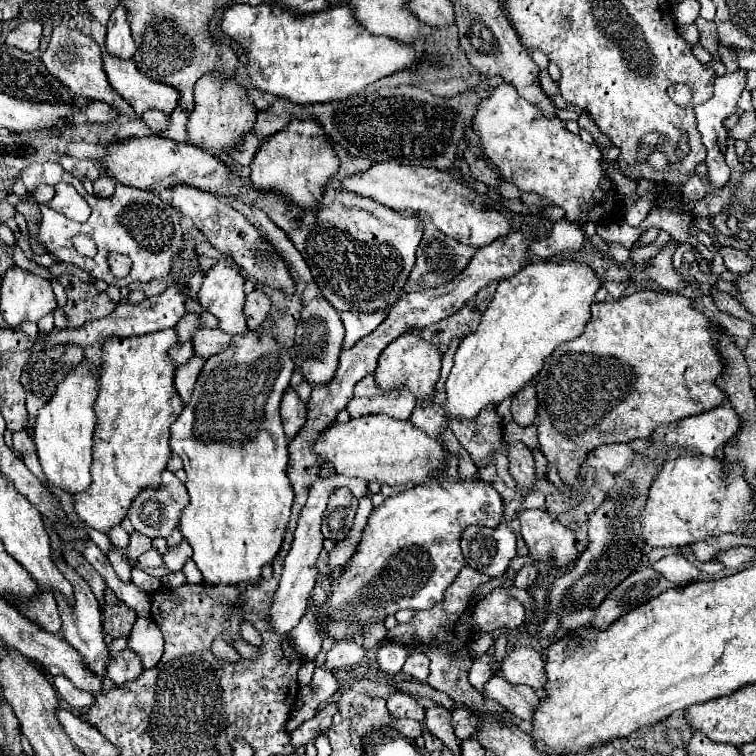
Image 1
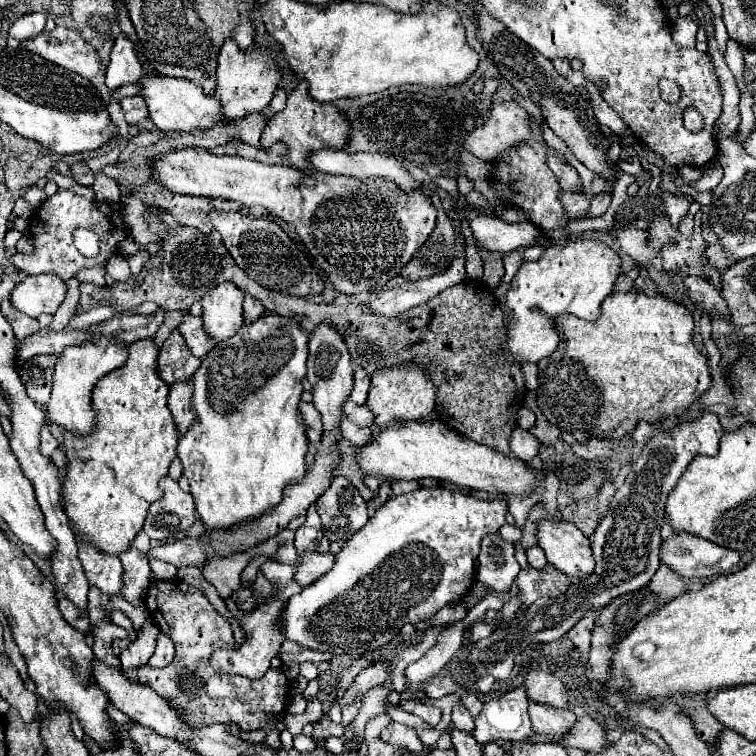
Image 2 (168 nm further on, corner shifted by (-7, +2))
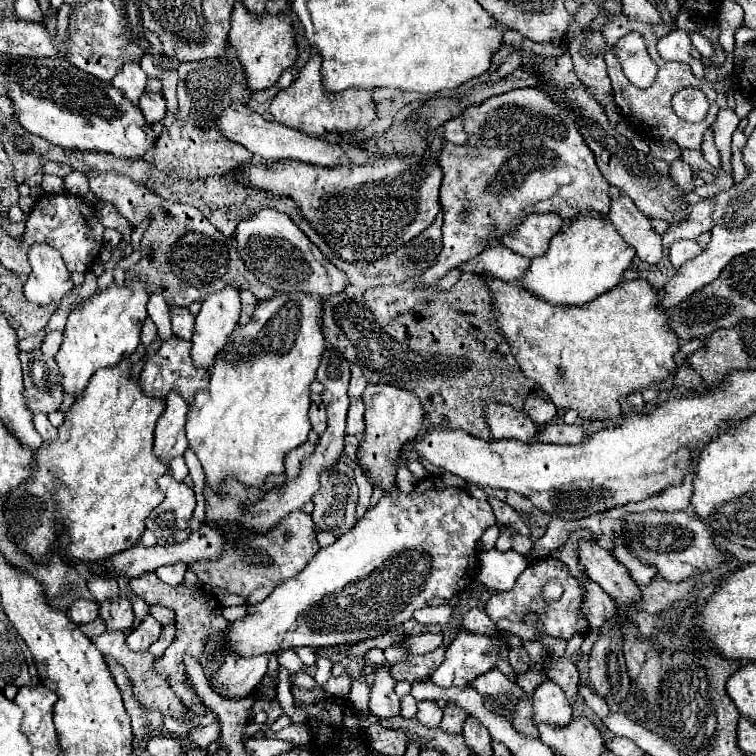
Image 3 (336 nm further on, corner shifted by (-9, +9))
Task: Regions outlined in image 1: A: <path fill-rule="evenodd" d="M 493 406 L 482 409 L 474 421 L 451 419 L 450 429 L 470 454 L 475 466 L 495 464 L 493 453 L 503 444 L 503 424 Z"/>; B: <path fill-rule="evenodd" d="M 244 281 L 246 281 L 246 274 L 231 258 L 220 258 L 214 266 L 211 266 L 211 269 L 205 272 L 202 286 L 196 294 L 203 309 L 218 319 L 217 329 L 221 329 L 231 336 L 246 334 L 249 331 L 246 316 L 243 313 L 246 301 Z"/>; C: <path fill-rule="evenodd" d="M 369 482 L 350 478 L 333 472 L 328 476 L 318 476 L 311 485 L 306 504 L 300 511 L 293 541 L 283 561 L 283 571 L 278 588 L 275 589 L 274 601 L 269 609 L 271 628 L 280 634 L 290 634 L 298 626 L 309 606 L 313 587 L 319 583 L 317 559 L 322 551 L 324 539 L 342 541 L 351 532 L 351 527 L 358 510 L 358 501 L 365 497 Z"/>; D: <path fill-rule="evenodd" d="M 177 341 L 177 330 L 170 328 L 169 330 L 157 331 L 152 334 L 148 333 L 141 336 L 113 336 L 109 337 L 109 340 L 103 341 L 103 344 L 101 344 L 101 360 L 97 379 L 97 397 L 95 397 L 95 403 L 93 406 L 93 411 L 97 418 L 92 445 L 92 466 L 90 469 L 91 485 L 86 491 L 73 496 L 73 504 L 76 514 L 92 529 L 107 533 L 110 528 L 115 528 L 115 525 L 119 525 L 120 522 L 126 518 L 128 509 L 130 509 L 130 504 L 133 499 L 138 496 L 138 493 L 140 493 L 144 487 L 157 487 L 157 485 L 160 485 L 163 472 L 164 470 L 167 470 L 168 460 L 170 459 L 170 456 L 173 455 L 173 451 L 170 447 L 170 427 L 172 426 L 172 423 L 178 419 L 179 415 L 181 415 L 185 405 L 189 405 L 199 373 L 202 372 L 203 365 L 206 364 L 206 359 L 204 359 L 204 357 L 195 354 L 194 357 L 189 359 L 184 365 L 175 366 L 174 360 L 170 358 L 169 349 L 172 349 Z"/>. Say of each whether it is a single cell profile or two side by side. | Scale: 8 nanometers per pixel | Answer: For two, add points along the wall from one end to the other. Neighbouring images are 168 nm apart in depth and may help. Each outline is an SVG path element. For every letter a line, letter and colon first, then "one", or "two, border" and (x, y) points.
A: one
B: one
C: two, border (358, 500), (345, 486), (341, 486), (327, 500), (320, 523), (320, 532), (325, 538)
D: two, border (177, 366), (173, 382), (184, 406)

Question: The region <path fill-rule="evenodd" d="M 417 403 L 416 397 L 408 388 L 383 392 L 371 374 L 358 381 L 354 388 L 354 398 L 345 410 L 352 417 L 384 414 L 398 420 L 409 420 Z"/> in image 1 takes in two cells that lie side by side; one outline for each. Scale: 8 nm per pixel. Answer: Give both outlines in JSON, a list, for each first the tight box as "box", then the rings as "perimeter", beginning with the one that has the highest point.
[{"box":[354,375,382,398],"perimeter":[[[366,375],[362,380],[358,381],[354,388],[354,397],[370,398],[382,394],[382,389],[376,383],[374,375]]]},{"box":[345,388,417,420],"perimeter":[[[396,388],[375,397],[354,397],[345,410],[352,417],[384,414],[398,420],[409,420],[417,403],[416,397],[408,388]]]}]

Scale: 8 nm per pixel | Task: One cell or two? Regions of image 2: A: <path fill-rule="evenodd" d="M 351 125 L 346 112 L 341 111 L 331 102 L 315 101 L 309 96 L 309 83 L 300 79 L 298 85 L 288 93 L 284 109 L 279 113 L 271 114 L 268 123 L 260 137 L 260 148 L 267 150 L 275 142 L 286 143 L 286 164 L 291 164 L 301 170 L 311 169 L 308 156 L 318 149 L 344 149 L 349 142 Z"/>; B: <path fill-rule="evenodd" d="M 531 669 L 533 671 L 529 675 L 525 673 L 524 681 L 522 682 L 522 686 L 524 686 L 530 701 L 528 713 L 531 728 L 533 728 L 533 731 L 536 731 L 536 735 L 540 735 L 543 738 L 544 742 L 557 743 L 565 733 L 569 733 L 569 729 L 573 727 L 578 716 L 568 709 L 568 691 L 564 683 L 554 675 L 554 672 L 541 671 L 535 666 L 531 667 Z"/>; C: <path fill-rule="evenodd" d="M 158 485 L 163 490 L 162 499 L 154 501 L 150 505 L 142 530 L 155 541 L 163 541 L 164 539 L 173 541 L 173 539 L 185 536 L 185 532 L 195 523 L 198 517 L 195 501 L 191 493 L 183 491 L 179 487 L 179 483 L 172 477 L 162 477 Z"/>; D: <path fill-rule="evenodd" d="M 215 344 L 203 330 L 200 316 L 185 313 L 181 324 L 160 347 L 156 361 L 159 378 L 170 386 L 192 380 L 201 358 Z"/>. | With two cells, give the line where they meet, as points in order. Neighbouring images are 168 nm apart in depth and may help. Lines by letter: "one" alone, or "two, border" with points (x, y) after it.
A: one
B: two, border (530, 702), (536, 701), (556, 708), (567, 708)
C: one
D: two, border (176, 329), (190, 351), (200, 358)

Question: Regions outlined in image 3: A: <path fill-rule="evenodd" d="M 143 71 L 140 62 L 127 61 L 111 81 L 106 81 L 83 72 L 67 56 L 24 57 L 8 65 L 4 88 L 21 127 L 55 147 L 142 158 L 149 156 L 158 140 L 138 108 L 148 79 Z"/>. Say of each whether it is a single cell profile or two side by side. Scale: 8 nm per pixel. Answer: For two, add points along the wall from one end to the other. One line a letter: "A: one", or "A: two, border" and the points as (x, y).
A: two, border (111, 81), (110, 83), (124, 97), (137, 105)

